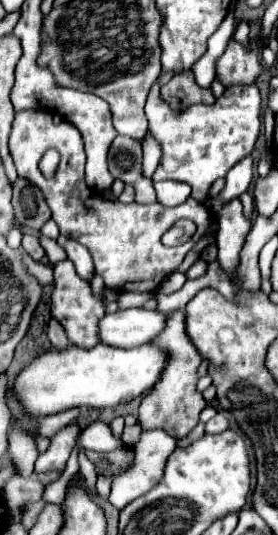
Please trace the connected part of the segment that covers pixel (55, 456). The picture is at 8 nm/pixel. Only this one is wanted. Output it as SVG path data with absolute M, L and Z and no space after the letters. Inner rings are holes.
M72 420L68 426L64 426L62 430L58 430L58 432L50 438L48 450L38 456L38 460L36 460L36 470L34 470L34 472L64 470L66 460L68 460L72 448L76 446L78 434L80 434L78 420Z

